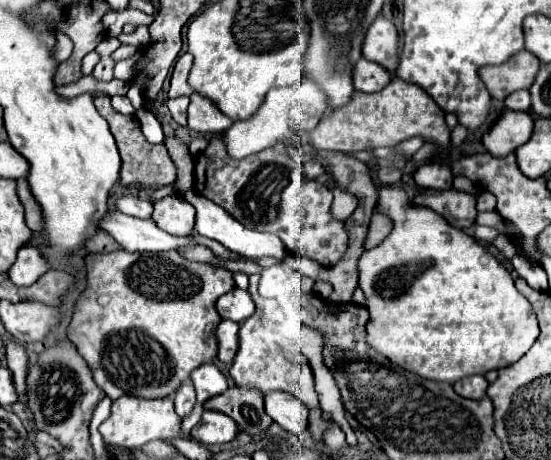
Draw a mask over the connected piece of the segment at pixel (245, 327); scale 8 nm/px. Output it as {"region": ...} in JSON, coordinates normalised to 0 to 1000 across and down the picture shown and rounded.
{"region":[[[452,598],[452,637],[456,637],[459,654],[466,659],[466,676],[459,689],[452,689],[448,698],[437,702],[434,763],[423,780],[416,815],[430,841],[466,846],[477,859],[485,859],[488,850],[503,850],[503,846],[525,850],[528,859],[546,867],[561,889],[572,889],[579,880],[579,867],[575,867],[575,850],[568,841],[568,807],[561,798],[557,776],[550,767],[525,772],[525,763],[514,759],[506,746],[485,746],[481,737],[474,737],[474,707],[477,707],[477,685],[481,685],[477,654],[481,650],[474,641],[466,641],[466,615],[470,615],[470,598]]]}

